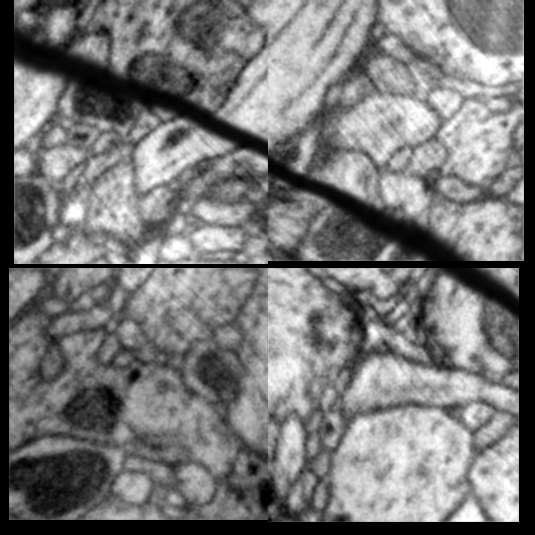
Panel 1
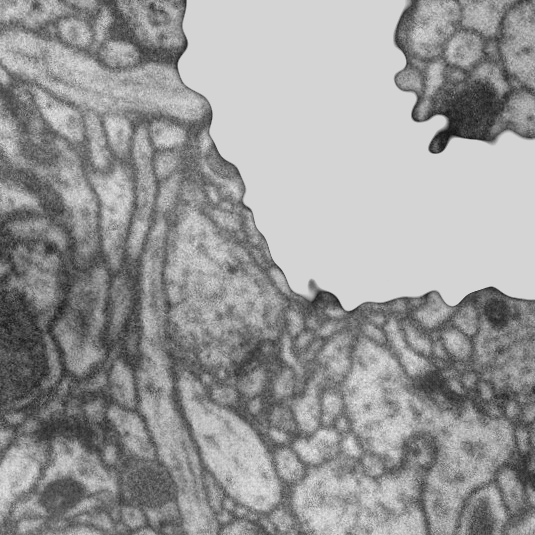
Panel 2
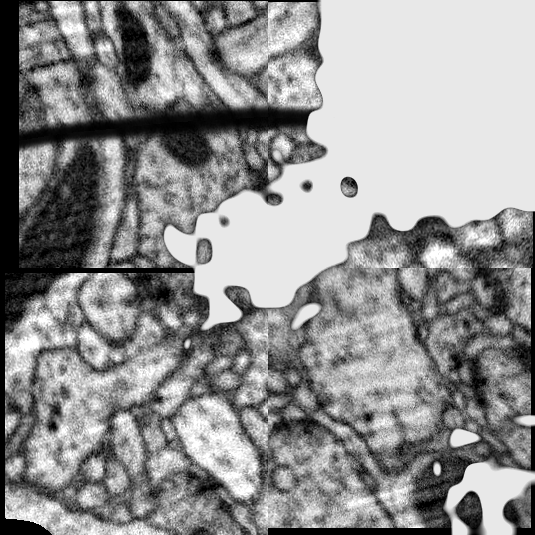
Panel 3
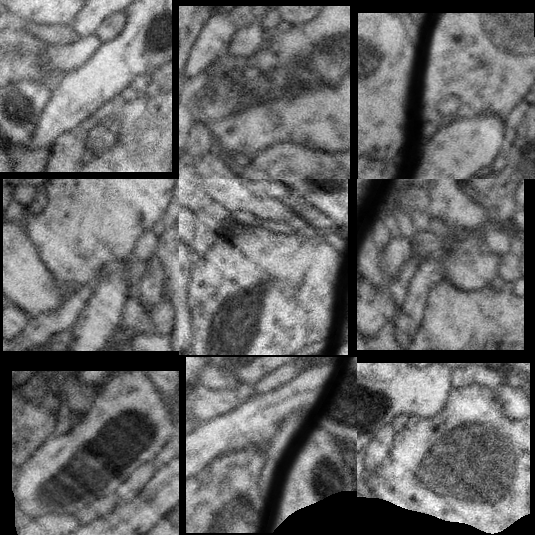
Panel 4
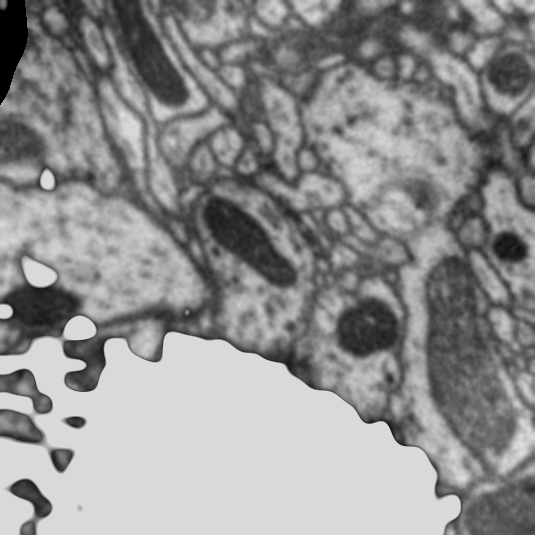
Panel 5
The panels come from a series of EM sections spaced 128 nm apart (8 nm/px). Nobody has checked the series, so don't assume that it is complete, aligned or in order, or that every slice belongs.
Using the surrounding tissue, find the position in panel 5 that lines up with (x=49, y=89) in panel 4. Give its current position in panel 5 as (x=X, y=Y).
(x=506, y=117)

